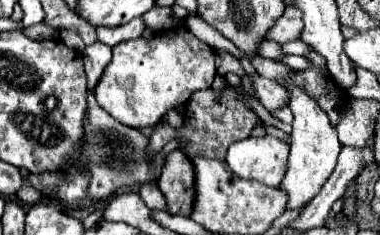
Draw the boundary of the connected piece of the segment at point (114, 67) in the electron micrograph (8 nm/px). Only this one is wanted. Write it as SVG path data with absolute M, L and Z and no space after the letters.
M177 26L165 34L117 44L113 48L113 60L95 88L99 106L121 124L139 130L157 124L171 108L185 104L193 92L211 88L217 74L213 48L183 28L185 26Z

